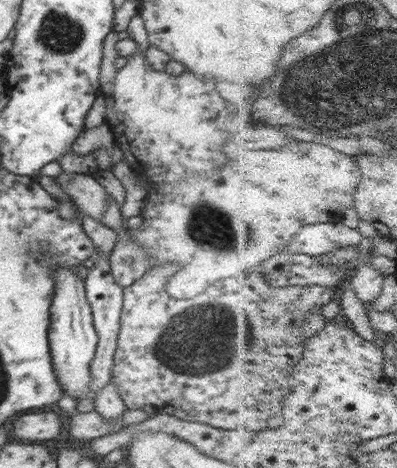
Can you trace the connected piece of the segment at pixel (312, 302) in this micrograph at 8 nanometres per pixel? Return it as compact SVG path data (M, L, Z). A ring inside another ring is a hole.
M153 265L149 270L145 271L142 278L123 289L120 329L116 338L112 381L115 383L126 408L130 411L139 411L143 406L154 406L157 412L174 415L175 418L203 422L207 423L207 426L219 427L219 430L227 430L235 436L238 442L259 431L267 430L269 424L275 426L284 414L286 398L292 391L291 373L289 372L295 370L302 362L305 352L307 352L306 342L308 339L303 340L303 328L305 328L307 318L313 314L315 308L322 309L325 304L331 304L333 298L339 299L340 292L338 288L322 285L275 287L267 281L267 276L262 269L262 265L260 265L253 267L247 276L244 273L240 273L239 276L227 277L217 281L217 283L205 289L203 293L195 298L177 299L167 294L166 284L169 282L171 274L173 274L173 270L170 265Z

